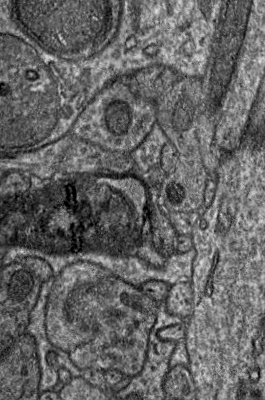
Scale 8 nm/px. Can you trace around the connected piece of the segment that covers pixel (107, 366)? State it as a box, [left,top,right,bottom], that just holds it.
[67,275,158,378]

